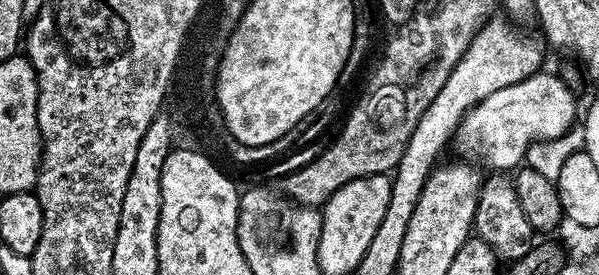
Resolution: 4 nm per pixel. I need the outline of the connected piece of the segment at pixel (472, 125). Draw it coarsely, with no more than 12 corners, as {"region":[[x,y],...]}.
{"region":[[537,72],[487,94],[455,148],[516,169],[531,145],[578,123],[560,75]]}

